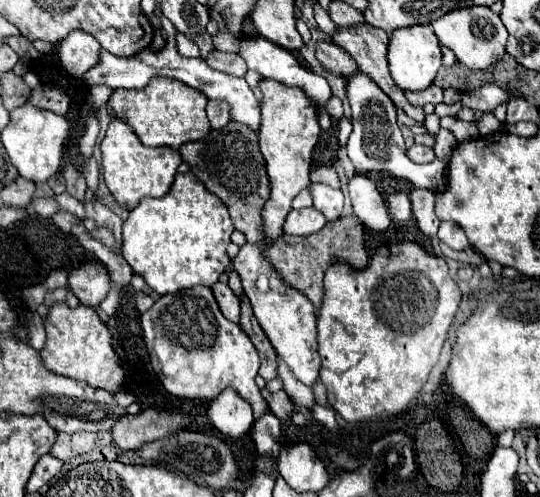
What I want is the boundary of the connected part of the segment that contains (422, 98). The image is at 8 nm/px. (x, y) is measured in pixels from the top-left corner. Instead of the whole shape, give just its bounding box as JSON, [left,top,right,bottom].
[406,85,442,107]

